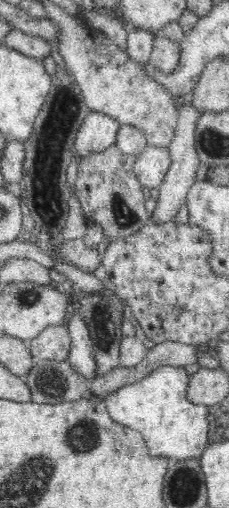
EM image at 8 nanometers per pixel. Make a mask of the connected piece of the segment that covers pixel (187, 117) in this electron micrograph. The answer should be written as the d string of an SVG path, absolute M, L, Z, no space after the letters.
M185 103L178 108L177 129L175 130L173 139L168 147L171 156L171 165L167 170L167 173L165 173L163 183L161 183L158 188L160 195L157 206L150 215L150 217L153 218L153 222L157 224L159 222L171 221L173 217L175 217L178 209L186 203L189 189L191 185L193 185L193 182L195 182L195 177L197 177L195 173L197 173L197 169L199 169L201 163L195 145L195 129L200 114L199 110L191 103Z

